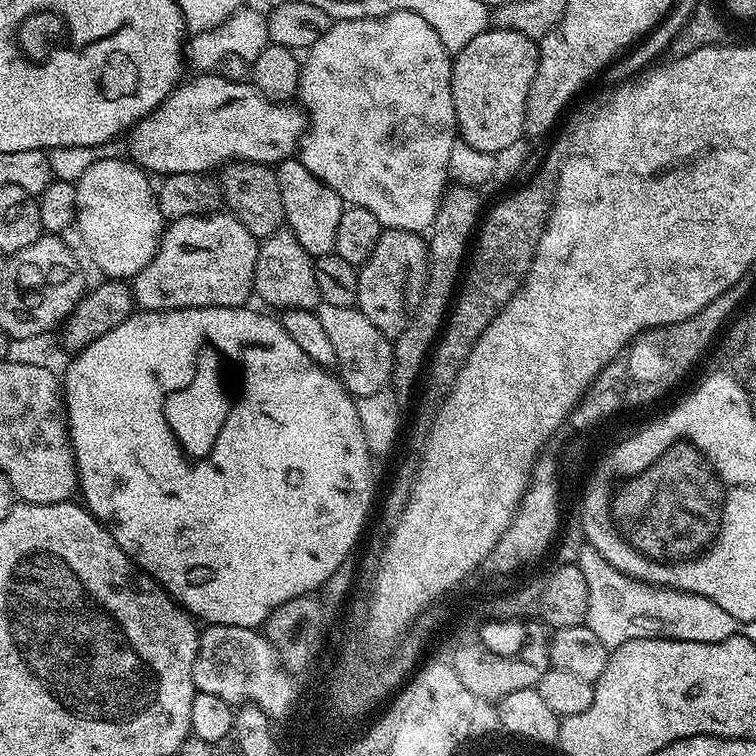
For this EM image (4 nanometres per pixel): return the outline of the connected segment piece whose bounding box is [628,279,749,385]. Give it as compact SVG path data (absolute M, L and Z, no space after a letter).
M747 279L739 280L730 290L726 290L718 298L714 298L714 302L710 302L702 311L694 314L694 318L686 318L682 322L650 328L647 332L640 333L640 348L632 348L632 360L628 360L628 364L632 364L632 376L636 376L636 380L644 380L644 384L675 385L679 382L691 370L692 363L704 351L707 353L713 347L718 333L725 327L729 317L736 312L734 310L739 306L740 299L747 294L748 283Z

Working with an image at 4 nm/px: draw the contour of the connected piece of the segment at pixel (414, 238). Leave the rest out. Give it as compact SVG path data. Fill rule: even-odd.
M386 228L381 231L370 258L365 264L359 265L356 274L358 278L358 294L356 295L355 307L359 308L362 314L366 314L366 318L370 318L370 322L374 322L374 326L378 326L378 330L382 330L384 336L395 338L402 334L402 330L406 330L410 319L408 299L412 295L415 297L418 292L418 284L416 288L416 264L424 266L427 263L428 246L425 237L421 233L407 232L397 228Z

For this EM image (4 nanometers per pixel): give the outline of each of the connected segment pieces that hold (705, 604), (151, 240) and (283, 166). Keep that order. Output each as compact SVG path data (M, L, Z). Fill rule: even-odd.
M591 546L581 547L576 554L575 563L582 570L582 578L586 578L588 591L586 626L594 630L597 638L610 650L634 638L689 640L709 644L722 642L741 631L742 621L734 618L734 614L722 610L718 602L710 602L710 598L698 594L643 584L640 580L614 570L614 566L610 566L598 554L598 550L594 550Z
M109 156L106 159L99 160L92 164L88 170L84 173L82 178L76 183L76 230L79 230L80 236L93 260L93 262L104 272L104 276L109 279L133 279L138 273L141 272L153 260L154 254L157 252L160 244L160 238L163 235L164 219L161 214L161 210L156 202L155 189L150 186L149 180L151 180L147 173L144 172L139 165L136 165L129 159L120 160L115 156Z
M299 158L283 160L275 165L278 178L278 190L282 190L282 210L287 231L294 234L302 246L302 250L309 252L311 256L326 256L335 249L336 235L338 234L338 218L342 218L346 207L340 195L330 186L326 186Z

